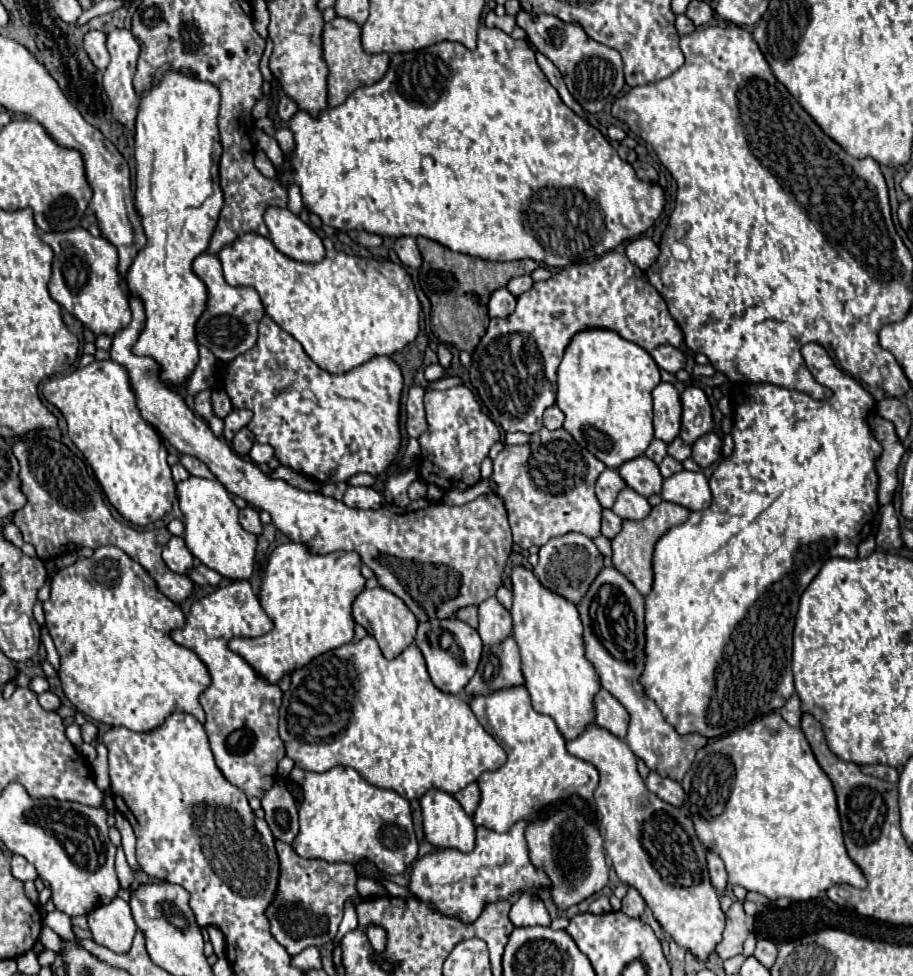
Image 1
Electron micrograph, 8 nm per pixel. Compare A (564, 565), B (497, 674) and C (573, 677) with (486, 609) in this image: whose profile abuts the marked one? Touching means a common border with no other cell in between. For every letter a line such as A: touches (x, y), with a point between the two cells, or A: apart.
A: apart
B: touches (498, 643)
C: touches (512, 622)

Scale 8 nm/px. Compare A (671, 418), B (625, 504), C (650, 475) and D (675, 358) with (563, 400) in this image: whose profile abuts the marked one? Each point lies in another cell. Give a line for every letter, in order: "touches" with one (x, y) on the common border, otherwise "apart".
A: touches (652, 409)
B: apart
C: touches (629, 459)
D: touches (654, 360)

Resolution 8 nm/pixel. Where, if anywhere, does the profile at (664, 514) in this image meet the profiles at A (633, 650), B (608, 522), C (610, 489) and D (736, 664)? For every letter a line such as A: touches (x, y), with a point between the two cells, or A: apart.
A: touches (628, 579)
B: touches (619, 530)
C: apart
D: touches (653, 551)

